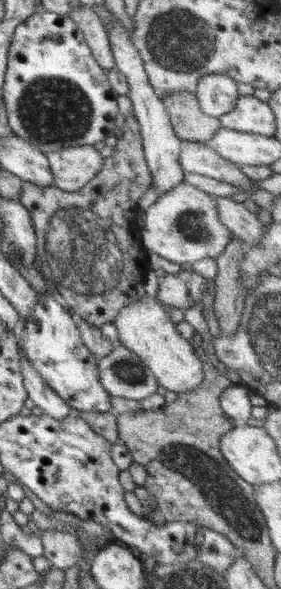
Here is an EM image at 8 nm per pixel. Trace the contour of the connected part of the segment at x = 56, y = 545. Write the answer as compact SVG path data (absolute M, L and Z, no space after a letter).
M40 529L37 537L44 546L44 558L59 570L75 566L83 555L79 539L68 531Z

